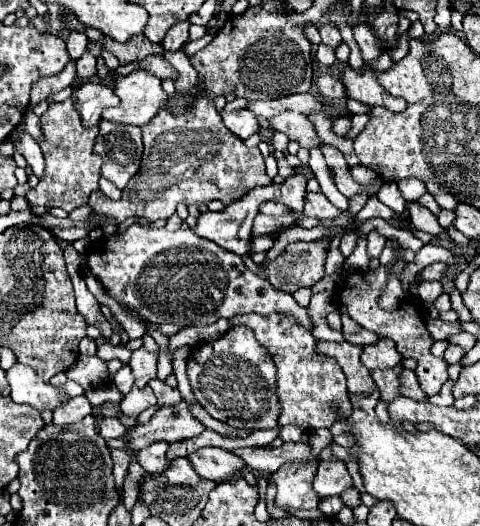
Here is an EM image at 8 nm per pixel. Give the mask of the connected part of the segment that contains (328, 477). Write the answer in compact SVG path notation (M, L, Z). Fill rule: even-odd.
M332 456L330 460L320 462L318 474L314 478L314 490L320 494L320 498L340 496L344 490L348 490L352 486L354 486L354 482L342 460Z

